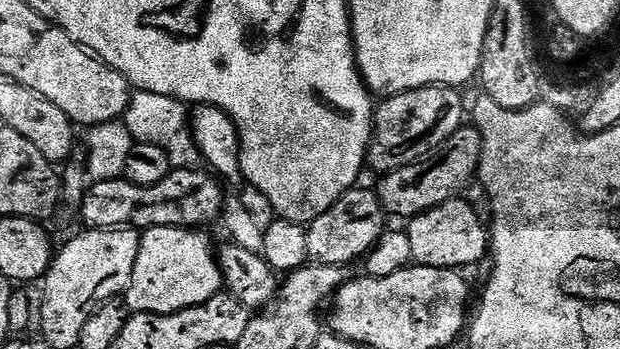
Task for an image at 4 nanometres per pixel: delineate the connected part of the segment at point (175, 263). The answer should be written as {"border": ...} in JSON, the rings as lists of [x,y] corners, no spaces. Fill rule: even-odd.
{"border":[[[149,227],[142,232],[137,265],[133,265],[133,281],[125,292],[128,312],[140,315],[177,313],[181,309],[201,305],[224,290],[223,271],[219,267],[216,248],[211,248],[210,237],[203,233],[202,230],[186,227]]]}

